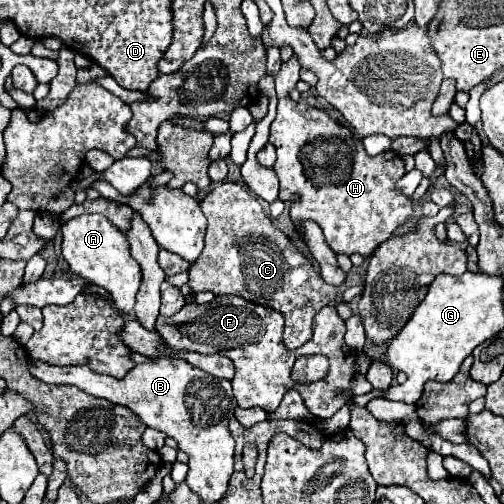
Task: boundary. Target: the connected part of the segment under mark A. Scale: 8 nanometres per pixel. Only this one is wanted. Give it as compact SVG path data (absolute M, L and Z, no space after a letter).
M82 214L82 216L70 218L70 220L66 220L66 222L60 224L60 232L62 232L62 256L64 256L64 260L70 264L70 270L72 270L76 276L88 278L94 286L102 286L104 290L108 290L108 292L112 294L112 300L114 300L114 304L116 304L116 308L118 308L120 312L130 312L132 306L134 306L138 288L140 288L142 274L140 274L138 262L130 256L130 244L126 242L126 234L124 234L122 230L118 230L118 228L116 228L106 216L102 216L102 214Z

